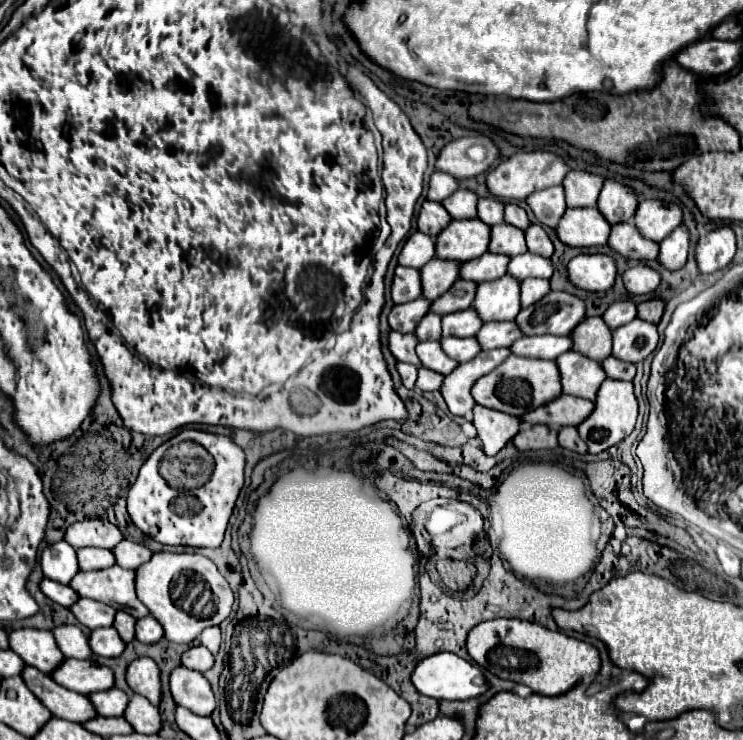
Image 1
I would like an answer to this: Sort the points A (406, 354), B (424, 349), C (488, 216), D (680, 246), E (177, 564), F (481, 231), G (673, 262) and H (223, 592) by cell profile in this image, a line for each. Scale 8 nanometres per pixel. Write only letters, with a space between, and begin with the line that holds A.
A
B
C
D G
E H
F

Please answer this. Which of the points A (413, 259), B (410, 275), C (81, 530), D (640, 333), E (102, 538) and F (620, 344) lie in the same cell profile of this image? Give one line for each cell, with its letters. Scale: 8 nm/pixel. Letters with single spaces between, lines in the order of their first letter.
A
B
C E
D F

